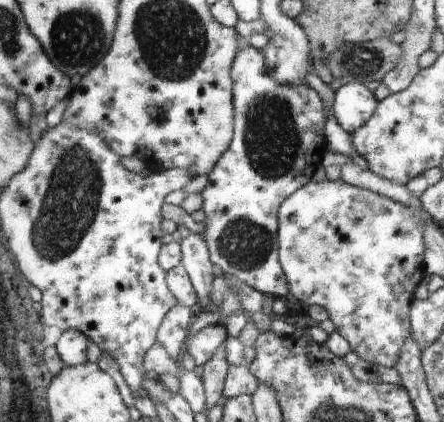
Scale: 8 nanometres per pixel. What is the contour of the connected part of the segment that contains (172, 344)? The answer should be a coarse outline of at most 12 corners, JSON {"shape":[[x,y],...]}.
{"shape":[[176,303],[158,327],[172,358],[187,343],[195,310]]}

